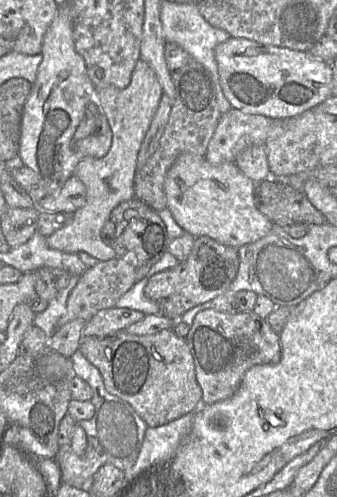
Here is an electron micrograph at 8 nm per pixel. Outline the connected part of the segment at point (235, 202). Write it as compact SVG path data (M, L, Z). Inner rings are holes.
M183 153L167 172L164 191L167 208L177 224L194 237L207 236L234 248L266 236L272 222L255 205L256 183L235 162L211 164L204 156Z

